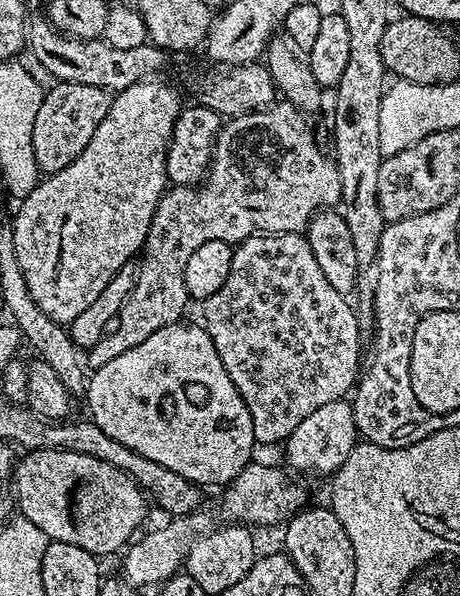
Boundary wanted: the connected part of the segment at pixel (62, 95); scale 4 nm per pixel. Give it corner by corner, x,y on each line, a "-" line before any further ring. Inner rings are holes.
77,82
52,83
52,88
48,87
43,94
41,107
37,110
37,118
33,122
33,154
37,157
37,166
40,173
50,174
69,166
85,146
89,146
89,138
93,138
93,130
101,126
101,118
109,114
112,93
97,86
81,86

